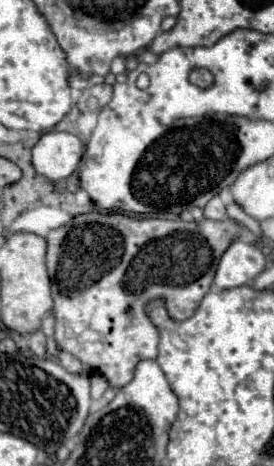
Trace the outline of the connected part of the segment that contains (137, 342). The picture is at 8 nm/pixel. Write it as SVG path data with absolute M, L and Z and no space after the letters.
M92 211L74 217L68 225L48 233L48 275L54 295L56 333L54 339L62 351L78 357L86 367L108 377L110 385L120 389L132 381L138 361L156 359L158 329L154 329L144 307L154 297L164 297L170 317L182 321L194 315L202 297L210 291L216 267L224 251L242 233L242 225L226 219L200 219L186 223L182 219L138 219L124 213Z

